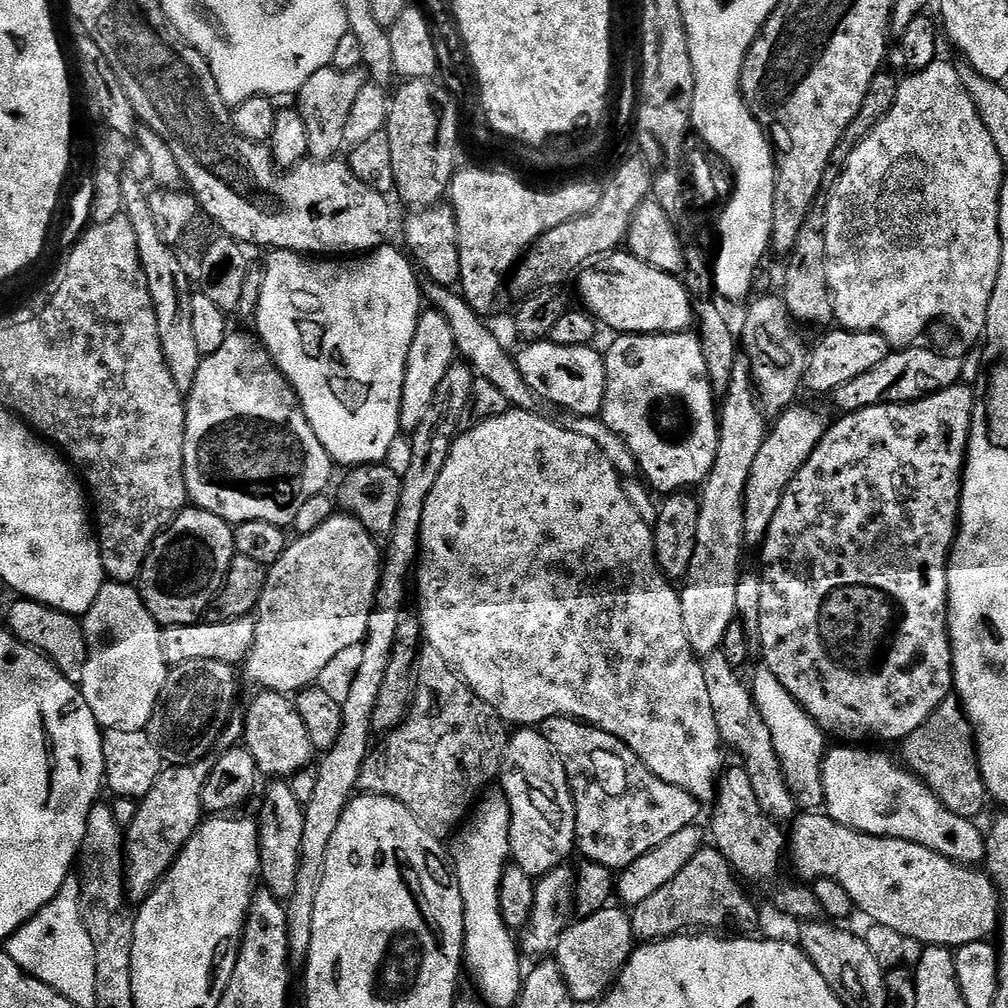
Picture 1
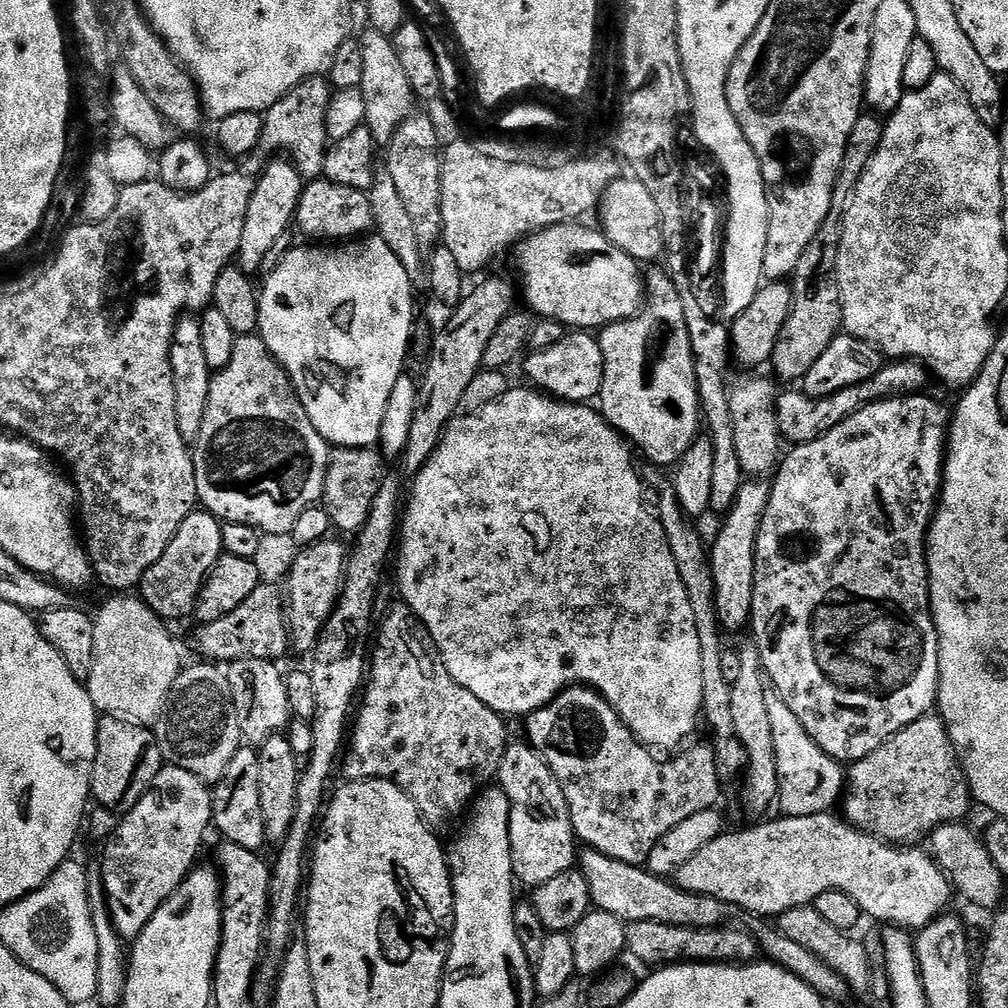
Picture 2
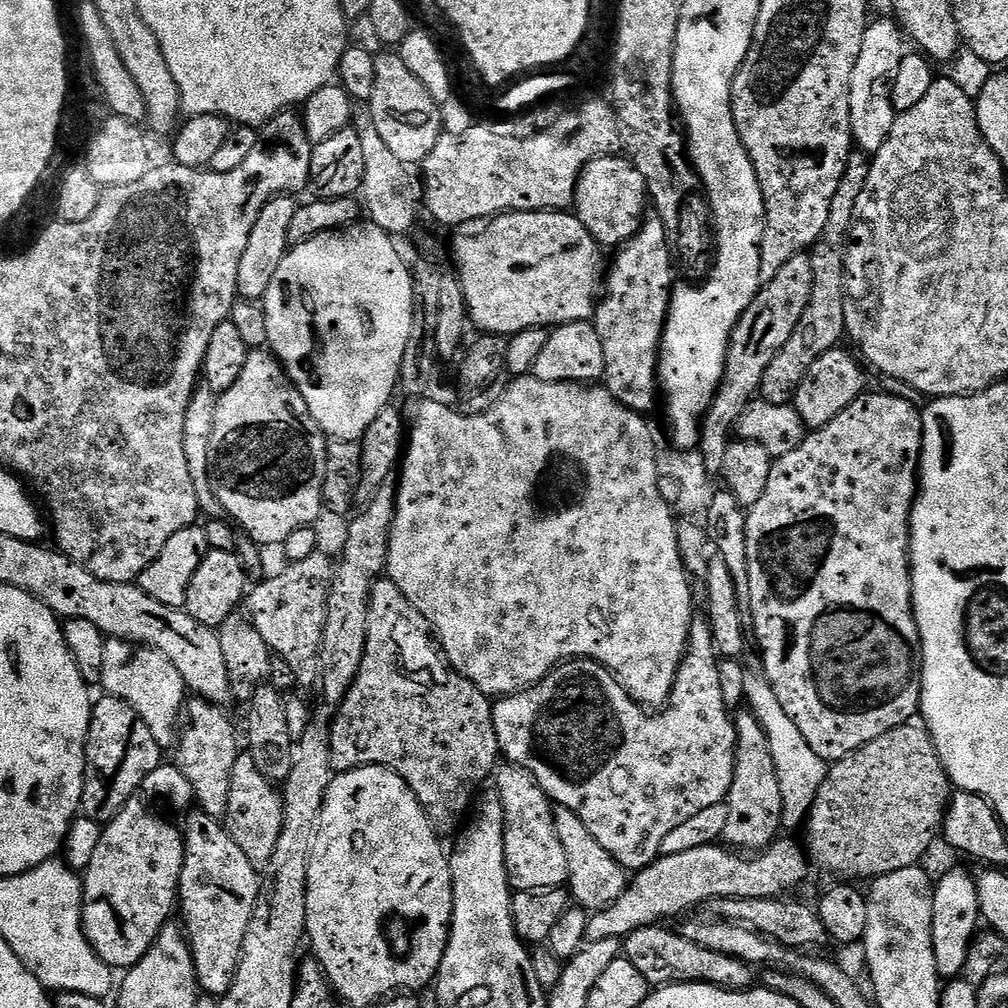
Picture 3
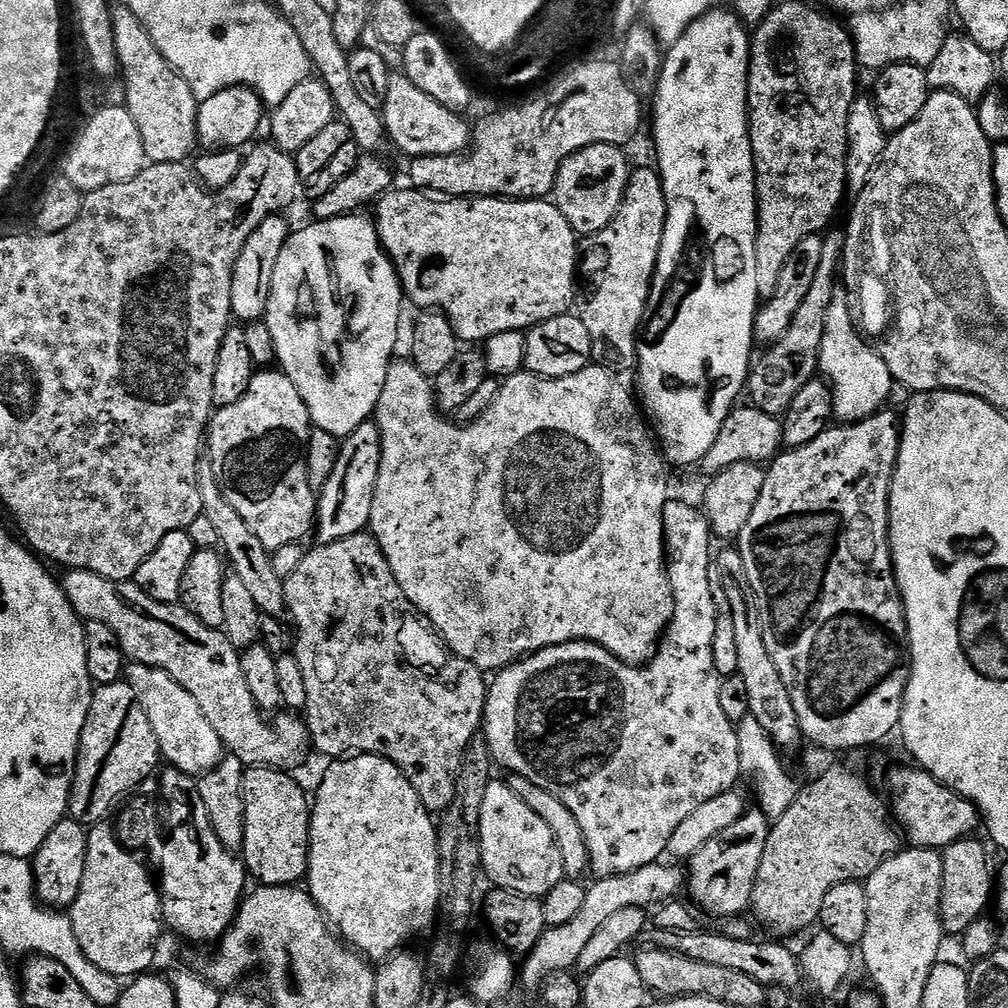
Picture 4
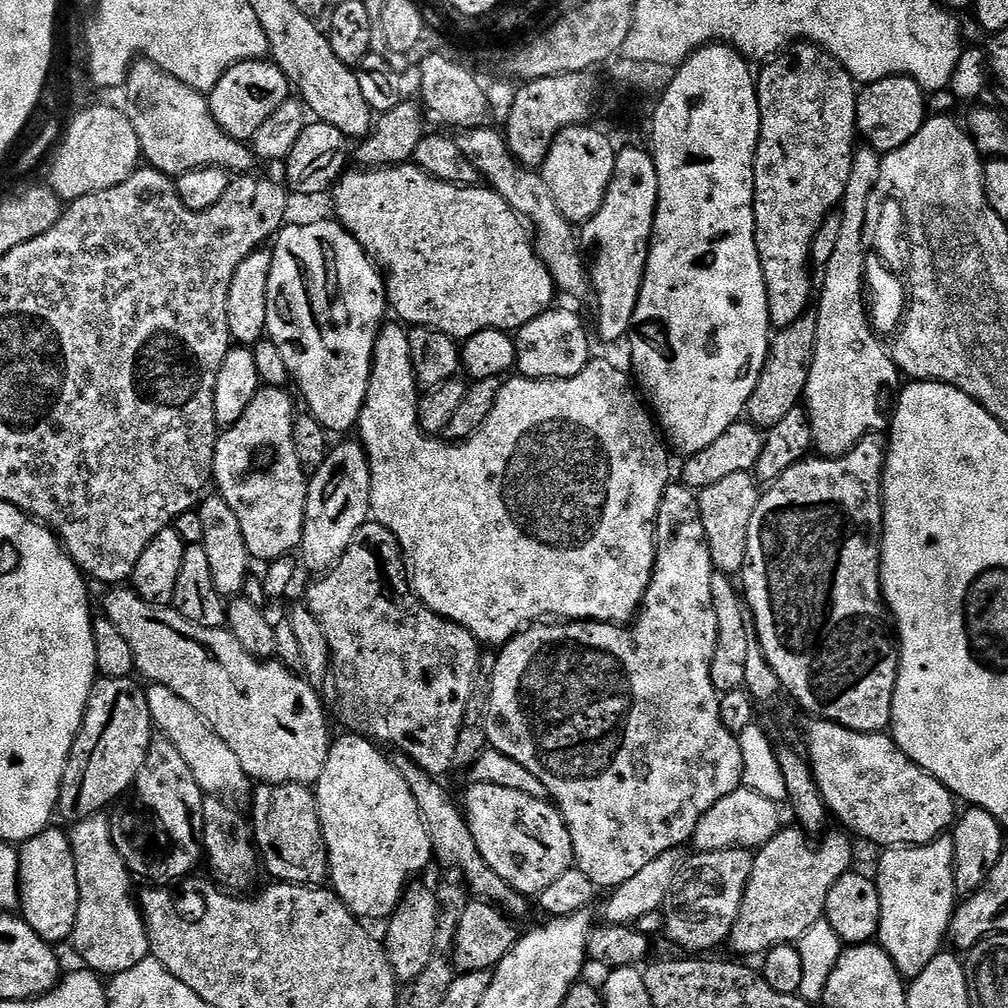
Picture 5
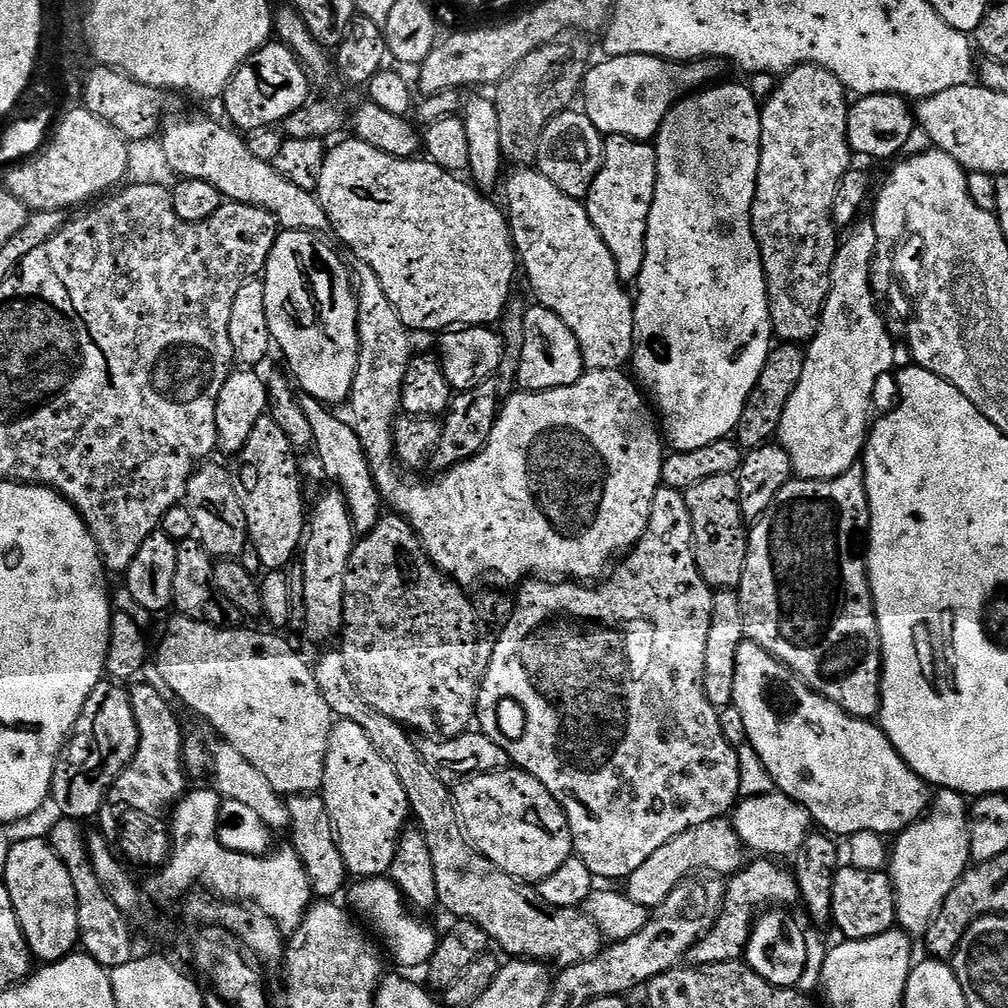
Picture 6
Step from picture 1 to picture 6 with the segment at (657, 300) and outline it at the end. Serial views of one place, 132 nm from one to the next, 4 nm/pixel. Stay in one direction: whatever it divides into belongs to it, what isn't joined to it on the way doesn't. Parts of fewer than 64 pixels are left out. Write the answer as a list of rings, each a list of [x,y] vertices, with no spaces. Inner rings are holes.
[[[349,138],[341,144],[336,144],[327,149],[322,162],[322,174],[318,178],[316,196],[320,199],[322,210],[326,210],[331,231],[336,231],[336,236],[356,255],[359,263],[370,266],[374,274],[378,274],[378,282],[382,282],[382,290],[386,290],[386,298],[390,298],[390,306],[398,310],[398,318],[413,333],[436,332],[455,329],[457,326],[492,326],[503,316],[508,301],[513,299],[512,283],[518,276],[518,253],[512,242],[512,230],[508,227],[507,215],[496,204],[491,204],[489,197],[473,186],[467,179],[459,175],[447,172],[433,164],[427,158],[413,158],[411,160],[399,160],[390,154],[382,154],[382,150],[374,150],[366,142]]]

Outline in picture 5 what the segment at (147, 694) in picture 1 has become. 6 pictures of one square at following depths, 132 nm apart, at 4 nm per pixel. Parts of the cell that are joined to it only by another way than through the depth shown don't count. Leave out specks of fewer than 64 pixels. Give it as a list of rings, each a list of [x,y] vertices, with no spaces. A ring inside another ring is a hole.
[[[152,684],[147,693],[153,725],[170,742],[174,742],[174,746],[178,746],[178,754],[186,758],[186,766],[194,770],[194,778],[205,794],[227,794],[232,797],[249,791],[250,778],[246,770],[242,770],[242,762],[238,762],[234,750],[230,750],[230,746],[218,738],[216,731],[200,717],[194,706],[190,706],[190,702],[178,698],[178,694],[174,694],[174,690],[165,684]]]

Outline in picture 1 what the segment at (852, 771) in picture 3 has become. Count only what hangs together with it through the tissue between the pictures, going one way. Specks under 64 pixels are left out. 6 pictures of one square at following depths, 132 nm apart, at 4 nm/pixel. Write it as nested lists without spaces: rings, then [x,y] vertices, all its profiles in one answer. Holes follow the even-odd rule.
[[[949,694],[902,742],[904,760],[909,772],[919,778],[950,811],[959,816],[976,818],[984,808],[986,789],[984,779],[980,773],[980,766],[976,759],[976,737],[972,731],[972,723],[955,695]]]

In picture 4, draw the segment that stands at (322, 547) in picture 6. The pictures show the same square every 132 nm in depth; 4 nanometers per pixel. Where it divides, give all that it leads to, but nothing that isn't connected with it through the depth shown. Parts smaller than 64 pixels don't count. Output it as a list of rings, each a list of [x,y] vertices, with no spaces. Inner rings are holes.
[[[375,422],[358,426],[358,430],[343,437],[338,462],[334,462],[334,474],[330,474],[326,486],[318,493],[314,532],[320,535],[319,543],[338,542],[368,528],[381,458],[380,431]]]

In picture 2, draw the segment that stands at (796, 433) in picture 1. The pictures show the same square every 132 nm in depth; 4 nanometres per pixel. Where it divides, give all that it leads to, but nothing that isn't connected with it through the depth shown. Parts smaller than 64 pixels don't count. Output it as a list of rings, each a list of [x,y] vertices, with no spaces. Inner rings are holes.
[[[752,478],[738,490],[738,498],[734,506],[723,517],[724,525],[716,536],[716,541],[710,544],[710,559],[712,561],[712,589],[714,590],[714,606],[716,617],[725,633],[740,632],[749,627],[752,622],[752,607],[754,606],[754,570],[756,569],[756,543],[758,530],[762,526],[762,514],[766,514],[766,506],[770,502],[770,487],[763,479]]]

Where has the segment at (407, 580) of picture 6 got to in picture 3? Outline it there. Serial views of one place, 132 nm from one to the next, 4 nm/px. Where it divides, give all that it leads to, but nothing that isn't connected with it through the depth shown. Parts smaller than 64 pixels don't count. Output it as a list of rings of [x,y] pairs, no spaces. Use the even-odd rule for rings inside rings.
[[[317,550],[314,554],[310,554],[310,558],[302,558],[302,562],[291,562],[281,570],[277,576],[272,576],[269,580],[264,580],[260,585],[253,587],[251,591],[247,593],[246,596],[246,611],[247,619],[252,621],[252,625],[258,630],[258,634],[262,634],[262,642],[266,642],[266,646],[275,655],[282,658],[282,662],[286,662],[286,666],[290,666],[290,670],[294,670],[296,675],[297,685],[303,686],[303,684],[317,683],[320,674],[320,643],[322,642],[322,634],[324,633],[324,623],[326,622],[326,606],[328,605],[328,587],[332,584],[332,573],[334,571],[333,561],[328,561],[326,557],[323,556],[323,551]],[[381,578],[373,584],[372,601],[368,603],[368,645],[364,651],[362,666],[358,670],[356,681],[349,686],[346,698],[332,722],[332,771],[333,773],[349,772],[362,766],[382,766],[394,770],[403,778],[406,786],[410,786],[410,790],[418,798],[422,810],[428,815],[428,821],[434,825],[437,833],[445,834],[444,832],[452,831],[455,833],[461,827],[466,813],[473,807],[474,797],[481,791],[480,784],[486,783],[487,780],[489,783],[501,759],[498,738],[494,734],[492,706],[493,701],[485,692],[478,690],[478,686],[474,686],[474,682],[470,682],[466,677],[459,676],[444,659],[433,633],[426,627],[424,615],[404,597],[402,590],[398,590],[393,580]]]

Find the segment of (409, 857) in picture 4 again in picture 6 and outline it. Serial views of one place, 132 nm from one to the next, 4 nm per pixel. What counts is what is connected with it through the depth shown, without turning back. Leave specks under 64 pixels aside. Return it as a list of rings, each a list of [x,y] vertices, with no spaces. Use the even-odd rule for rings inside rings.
[[[336,720],[332,726],[328,753],[324,759],[324,787],[322,795],[326,802],[326,810],[336,827],[336,839],[340,842],[342,858],[348,867],[349,877],[387,877],[392,870],[396,841],[400,839],[410,820],[408,795],[402,790],[402,782],[398,782],[398,774],[394,774],[392,763],[378,750],[374,750],[374,742],[366,738],[366,730],[355,722]]]

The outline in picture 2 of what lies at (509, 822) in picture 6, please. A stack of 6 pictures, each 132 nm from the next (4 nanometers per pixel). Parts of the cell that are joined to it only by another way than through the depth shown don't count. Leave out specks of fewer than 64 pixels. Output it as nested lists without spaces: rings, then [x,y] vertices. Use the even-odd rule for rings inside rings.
[[[527,742],[509,743],[504,751],[498,773],[499,787],[503,788],[506,798],[510,798],[510,850],[512,851],[512,874],[521,885],[535,886],[558,878],[578,860],[578,841],[572,829],[570,810],[566,794],[562,794],[560,780],[552,773],[552,767],[536,753],[535,748]]]

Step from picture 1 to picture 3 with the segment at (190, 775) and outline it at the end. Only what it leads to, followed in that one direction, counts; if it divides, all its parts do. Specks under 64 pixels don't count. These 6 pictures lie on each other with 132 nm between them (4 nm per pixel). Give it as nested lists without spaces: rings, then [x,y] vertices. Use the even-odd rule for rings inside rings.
[[[164,762],[159,768],[154,769],[130,798],[130,802],[122,806],[122,810],[109,824],[103,825],[98,838],[98,847],[94,850],[94,859],[82,873],[84,933],[94,954],[98,954],[100,961],[113,970],[133,968],[148,954],[150,946],[154,946],[164,925],[173,919],[174,909],[178,904],[180,875],[184,865],[184,834],[177,825],[175,828],[166,817],[156,813],[156,799],[159,796],[165,796],[172,808],[188,810],[193,807],[194,797],[190,782],[186,782],[186,774],[182,774],[182,770],[178,770],[175,763]]]

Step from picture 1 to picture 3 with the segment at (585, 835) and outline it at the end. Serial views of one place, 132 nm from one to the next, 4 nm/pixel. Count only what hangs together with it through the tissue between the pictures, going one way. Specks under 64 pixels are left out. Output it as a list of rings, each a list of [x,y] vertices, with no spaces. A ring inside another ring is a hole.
[[[696,618],[692,621],[692,629],[688,635],[688,650],[684,654],[684,661],[680,663],[680,669],[676,675],[676,690],[674,693],[674,705],[665,707],[663,710],[653,714],[645,709],[644,705],[636,703],[628,691],[620,685],[620,681],[603,668],[598,662],[573,658],[560,667],[554,669],[542,682],[538,682],[533,688],[524,692],[515,692],[512,696],[501,696],[493,703],[492,717],[494,718],[494,734],[498,738],[501,757],[509,764],[517,764],[530,774],[542,786],[548,799],[566,806],[566,810],[574,810],[578,818],[582,818],[586,830],[594,834],[594,838],[602,845],[602,850],[610,854],[629,873],[635,874],[644,868],[649,868],[662,850],[662,842],[669,836],[677,826],[682,826],[689,818],[694,818],[702,810],[710,806],[718,806],[725,803],[728,798],[728,791],[734,782],[734,758],[736,757],[736,726],[730,719],[730,710],[726,702],[722,702],[722,686],[718,683],[718,666],[721,657],[714,646],[714,634],[712,627],[708,625],[707,619]]]

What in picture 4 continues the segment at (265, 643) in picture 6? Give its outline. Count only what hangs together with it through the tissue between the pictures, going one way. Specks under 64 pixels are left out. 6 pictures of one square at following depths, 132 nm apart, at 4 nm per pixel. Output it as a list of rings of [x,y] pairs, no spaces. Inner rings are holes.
[[[68,570],[63,573],[62,587],[66,598],[74,606],[74,610],[80,615],[81,620],[87,622],[106,622],[110,630],[120,643],[120,649],[124,651],[125,657],[131,658],[135,663],[144,664],[148,668],[157,668],[163,672],[168,672],[174,682],[182,685],[187,692],[194,694],[194,702],[202,706],[202,714],[206,714],[206,722],[218,730],[218,738],[224,744],[225,749],[231,755],[238,757],[246,766],[259,766],[262,768],[278,768],[281,770],[296,770],[300,763],[307,758],[310,753],[310,737],[308,725],[299,715],[284,714],[277,715],[272,728],[267,724],[265,713],[260,711],[260,707],[254,702],[250,694],[250,686],[246,686],[246,678],[242,674],[242,662],[240,652],[228,637],[219,628],[207,628],[190,610],[186,610],[184,605],[163,604],[154,602],[150,594],[146,594],[135,582],[117,582],[107,580],[93,572],[77,572]]]

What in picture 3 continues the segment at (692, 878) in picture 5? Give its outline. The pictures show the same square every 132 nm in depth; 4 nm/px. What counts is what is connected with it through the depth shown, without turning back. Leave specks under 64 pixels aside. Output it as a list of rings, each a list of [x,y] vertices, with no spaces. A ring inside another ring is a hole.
[[[751,710],[735,713],[736,757],[734,758],[734,782],[728,791],[728,817],[722,840],[736,850],[749,848],[756,854],[772,845],[782,832],[782,786],[778,786],[778,770],[774,766],[774,754],[770,754],[770,738],[762,730],[762,722]]]

